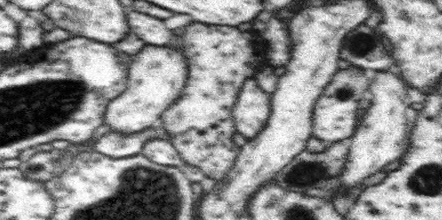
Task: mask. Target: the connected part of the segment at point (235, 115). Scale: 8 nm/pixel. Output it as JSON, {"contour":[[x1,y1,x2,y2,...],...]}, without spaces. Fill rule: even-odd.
{"contour":[[249,77,240,89,231,113,237,133,247,139,257,137,271,113,270,93,261,89,253,77]]}

